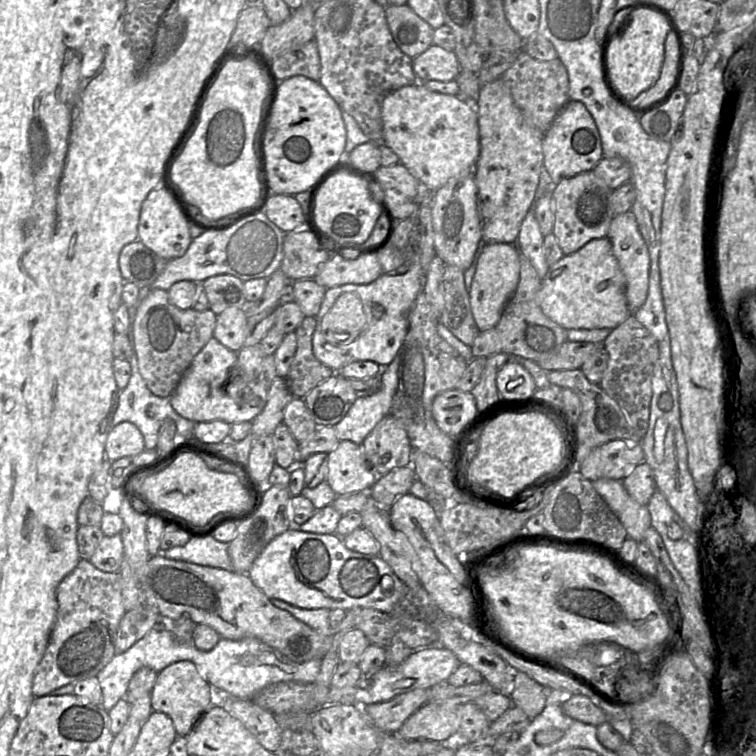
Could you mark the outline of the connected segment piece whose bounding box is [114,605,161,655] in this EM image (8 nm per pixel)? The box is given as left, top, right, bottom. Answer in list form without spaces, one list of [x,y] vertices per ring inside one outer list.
[[[146,605],[126,611],[114,637],[115,655],[119,655],[142,639],[161,616],[157,610]]]

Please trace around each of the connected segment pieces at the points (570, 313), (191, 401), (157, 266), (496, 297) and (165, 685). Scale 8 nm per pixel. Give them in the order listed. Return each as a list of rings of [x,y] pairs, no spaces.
[[[607,237],[592,239],[549,267],[541,281],[538,304],[550,320],[565,329],[614,329],[631,312],[625,295],[625,277]]]
[[[212,337],[194,357],[176,389],[169,397],[173,409],[195,423],[224,421],[230,425],[252,422],[267,402],[267,388],[256,380],[245,379],[237,370],[237,352]]]
[[[136,240],[122,248],[118,265],[124,282],[132,282],[139,289],[151,289],[168,261]]]
[[[488,243],[476,266],[469,290],[470,306],[480,331],[493,328],[500,320],[504,308],[514,294],[520,278],[520,252],[516,244]]]
[[[190,661],[175,662],[159,672],[150,696],[152,710],[165,713],[172,719],[179,739],[185,738],[215,703],[215,689]]]

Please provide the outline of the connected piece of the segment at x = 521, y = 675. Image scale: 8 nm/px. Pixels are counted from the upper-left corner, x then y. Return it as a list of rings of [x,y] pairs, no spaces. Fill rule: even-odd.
[[[519,671],[514,678],[511,700],[514,706],[522,709],[533,720],[547,704],[547,689],[526,673]]]

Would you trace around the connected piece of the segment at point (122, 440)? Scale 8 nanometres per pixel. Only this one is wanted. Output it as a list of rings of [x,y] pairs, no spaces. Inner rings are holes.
[[[128,421],[113,426],[105,444],[106,458],[111,462],[126,456],[137,456],[145,449],[142,433]]]

